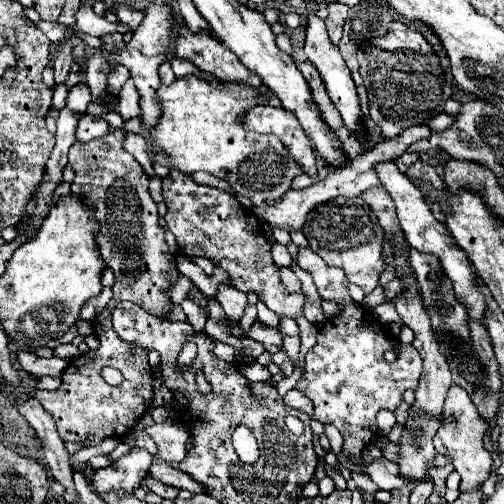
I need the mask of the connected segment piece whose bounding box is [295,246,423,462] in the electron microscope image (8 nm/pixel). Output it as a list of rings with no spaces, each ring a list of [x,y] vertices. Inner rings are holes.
[[[309,246],[299,248],[297,264],[311,274],[323,300],[333,300],[339,304],[341,314],[335,316],[335,320],[327,320],[319,328],[321,332],[317,336],[317,344],[305,356],[305,374],[295,388],[313,402],[313,420],[331,424],[341,432],[341,454],[349,462],[353,452],[361,452],[371,440],[375,440],[367,438],[367,432],[373,436],[377,434],[377,412],[395,410],[401,404],[405,390],[417,390],[423,368],[421,356],[413,344],[401,344],[399,340],[389,338],[385,328],[353,302],[347,288],[349,280],[341,268],[327,266]],[[387,350],[397,354],[397,360],[391,364],[383,358]]]

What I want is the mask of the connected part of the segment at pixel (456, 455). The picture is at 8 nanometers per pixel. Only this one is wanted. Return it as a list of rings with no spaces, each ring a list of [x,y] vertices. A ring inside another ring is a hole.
[[[453,384],[447,392],[447,398],[445,398],[445,408],[443,408],[443,414],[445,416],[451,416],[453,422],[447,422],[443,424],[439,430],[437,430],[437,436],[441,438],[441,442],[445,444],[447,448],[447,454],[455,466],[455,470],[459,472],[461,476],[461,486],[459,486],[459,492],[471,492],[475,488],[479,488],[491,474],[491,468],[493,468],[493,456],[485,450],[483,446],[483,436],[485,436],[485,430],[487,430],[487,422],[477,414],[477,408],[473,406],[469,394]]]

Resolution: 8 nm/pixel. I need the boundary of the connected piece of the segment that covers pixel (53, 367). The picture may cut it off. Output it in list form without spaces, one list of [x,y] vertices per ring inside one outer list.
[[[19,352],[17,360],[19,360],[21,368],[35,378],[43,378],[43,376],[59,378],[67,366],[67,362],[63,358],[55,358],[55,356],[53,358],[39,358],[31,352]]]

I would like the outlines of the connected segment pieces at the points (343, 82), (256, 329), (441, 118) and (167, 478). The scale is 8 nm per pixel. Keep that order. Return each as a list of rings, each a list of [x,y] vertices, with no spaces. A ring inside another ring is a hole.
[[[307,14],[305,56],[307,56],[307,58],[311,60],[311,64],[319,70],[319,74],[321,74],[321,78],[323,78],[323,82],[325,82],[327,94],[329,94],[331,102],[335,104],[335,108],[339,110],[345,126],[351,130],[351,134],[355,134],[355,138],[359,140],[359,144],[369,150],[369,148],[371,148],[371,140],[369,140],[369,134],[367,134],[365,122],[363,122],[365,114],[363,114],[363,110],[361,110],[361,102],[359,102],[359,96],[357,96],[357,86],[355,86],[355,82],[353,82],[353,78],[351,78],[351,72],[349,72],[345,60],[343,60],[341,54],[339,54],[339,48],[329,42],[323,20],[317,18],[315,14]]]
[[[259,320],[253,322],[253,326],[247,330],[247,336],[253,338],[255,342],[263,344],[267,352],[277,352],[281,348],[281,340],[283,340],[283,334],[277,328],[269,328],[269,326],[261,324]]]
[[[441,112],[441,114],[437,114],[437,116],[429,122],[429,126],[431,126],[431,130],[433,130],[433,132],[443,132],[447,126],[451,126],[451,124],[453,124],[453,120],[455,120],[455,116],[453,116],[453,114]]]
[[[153,462],[153,466],[149,468],[149,474],[153,474],[153,478],[161,480],[163,484],[169,484],[173,488],[185,488],[191,494],[205,494],[205,488],[201,488],[201,484],[197,484],[189,474],[181,472],[177,466],[169,466],[165,462]]]

